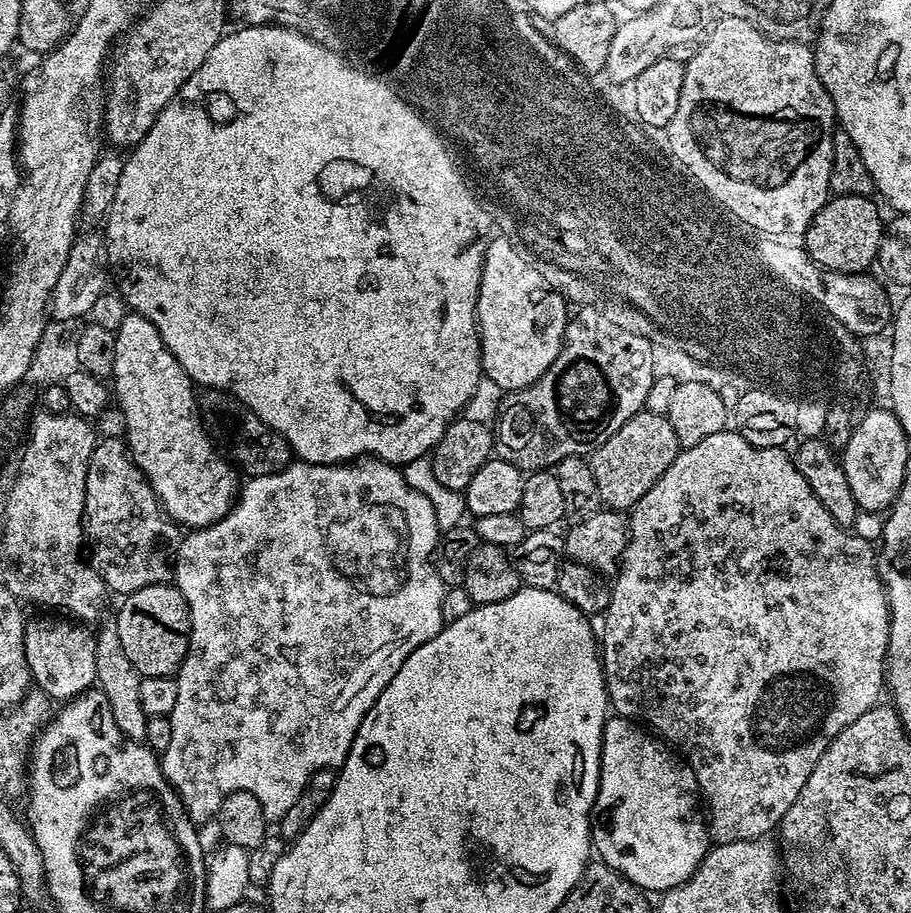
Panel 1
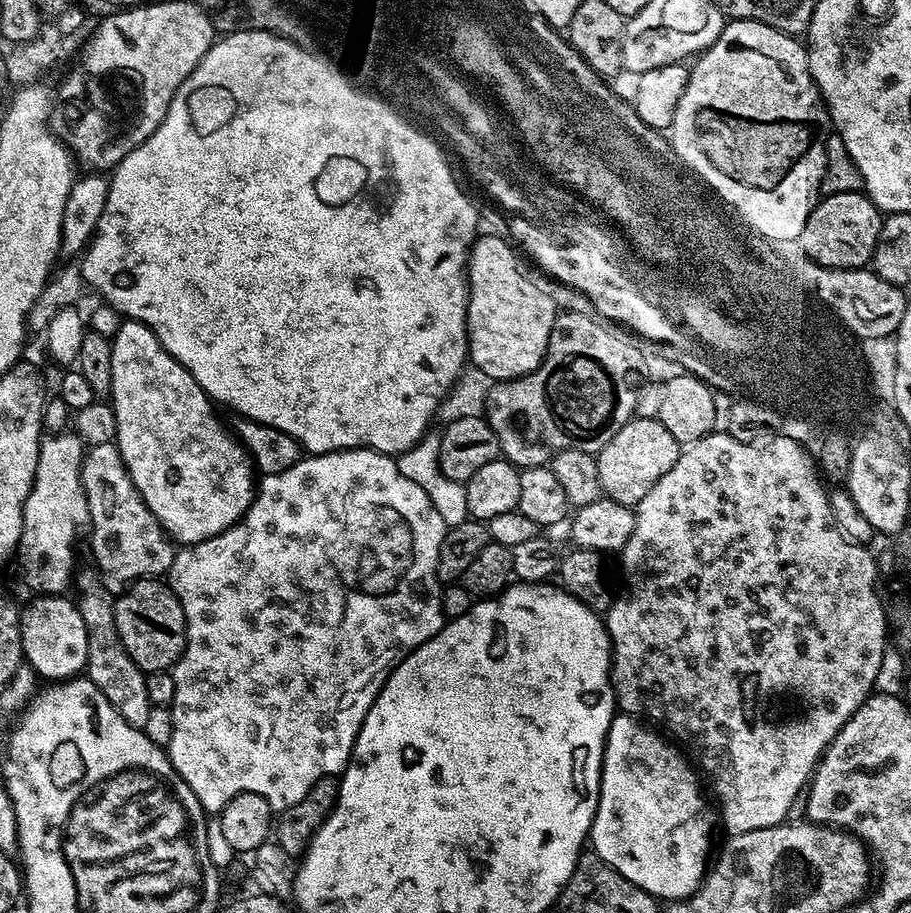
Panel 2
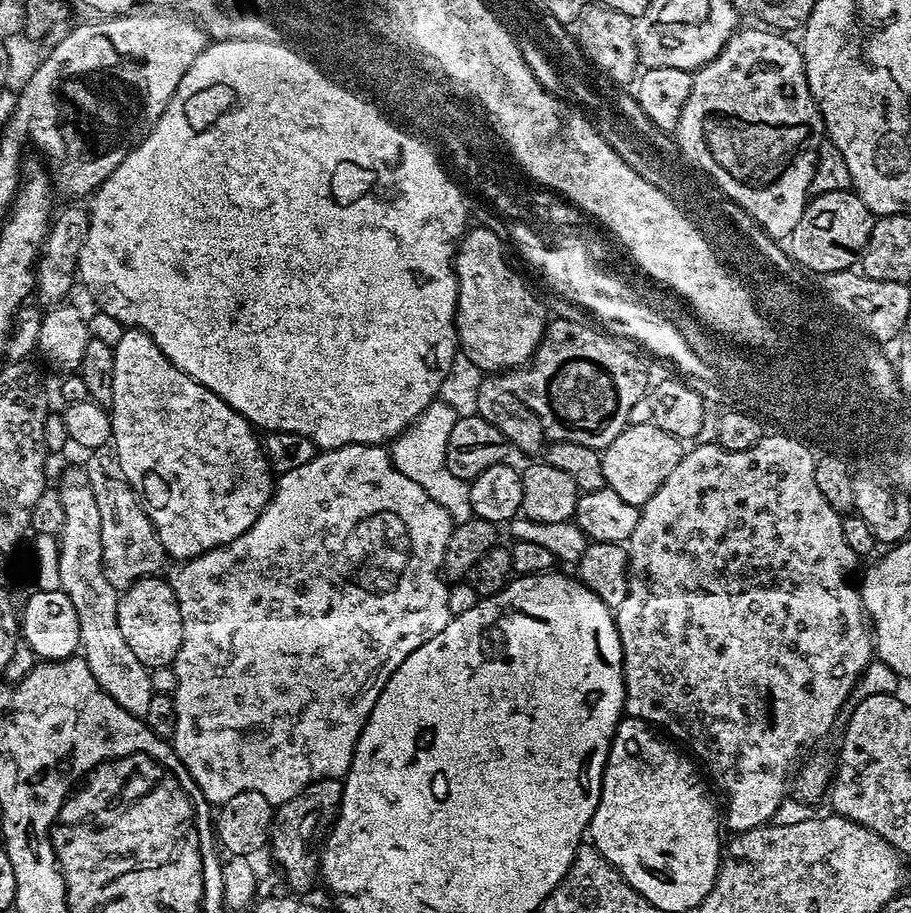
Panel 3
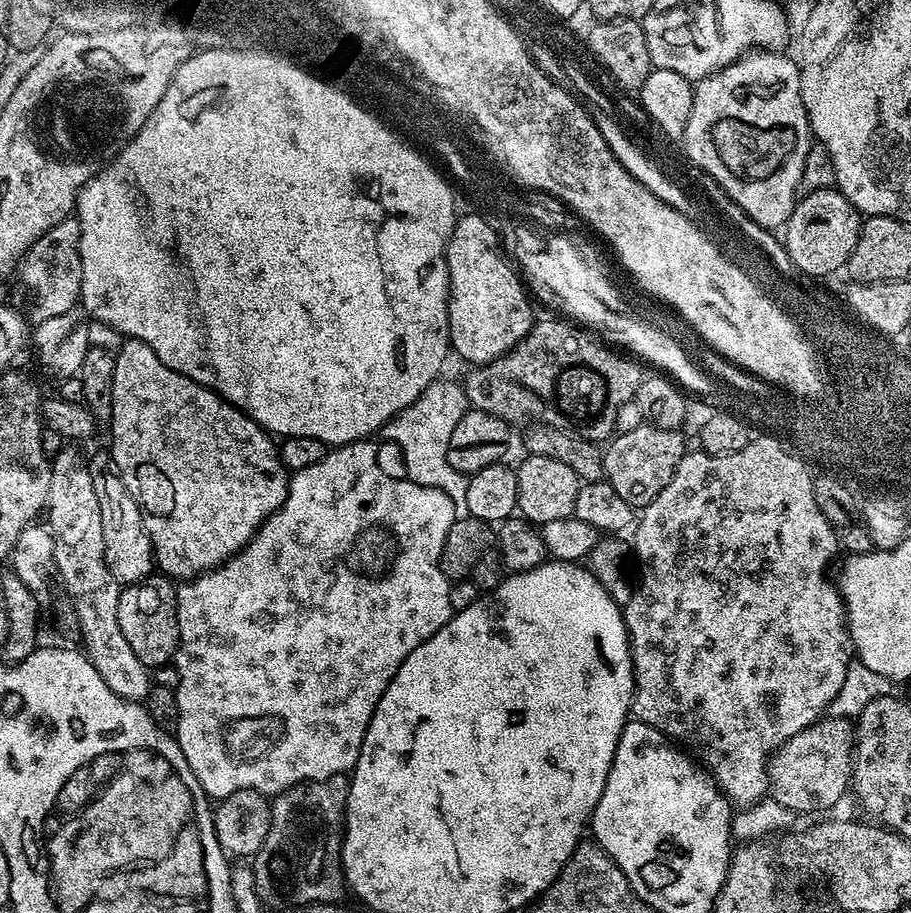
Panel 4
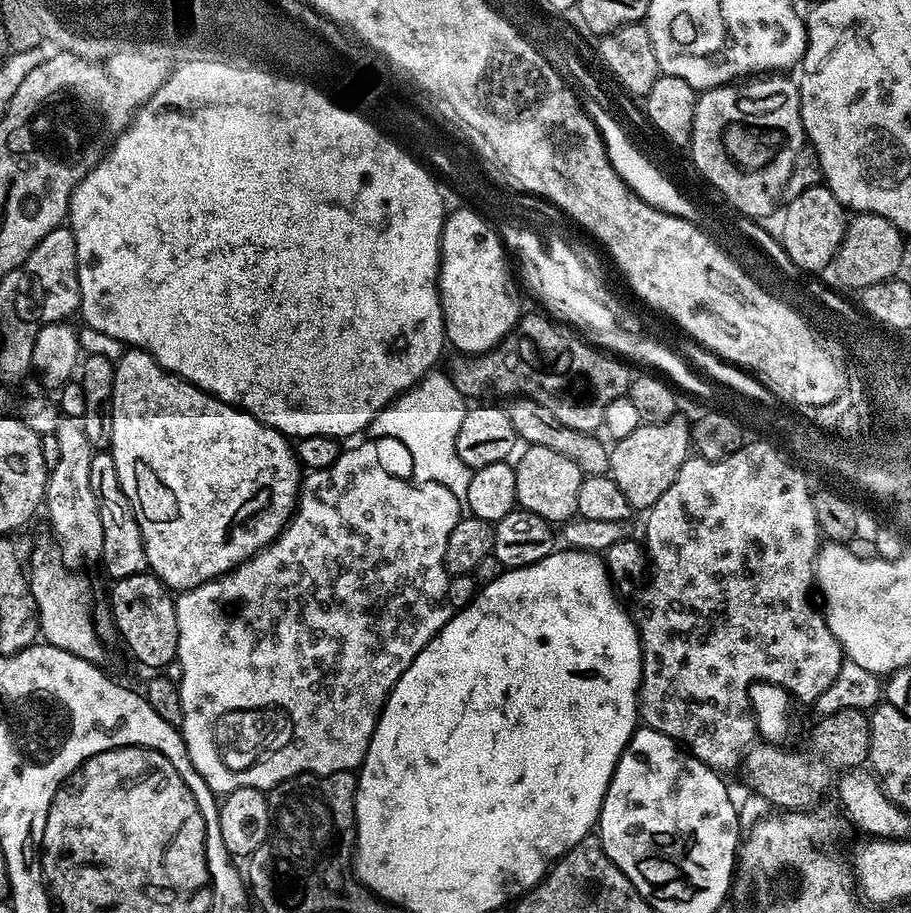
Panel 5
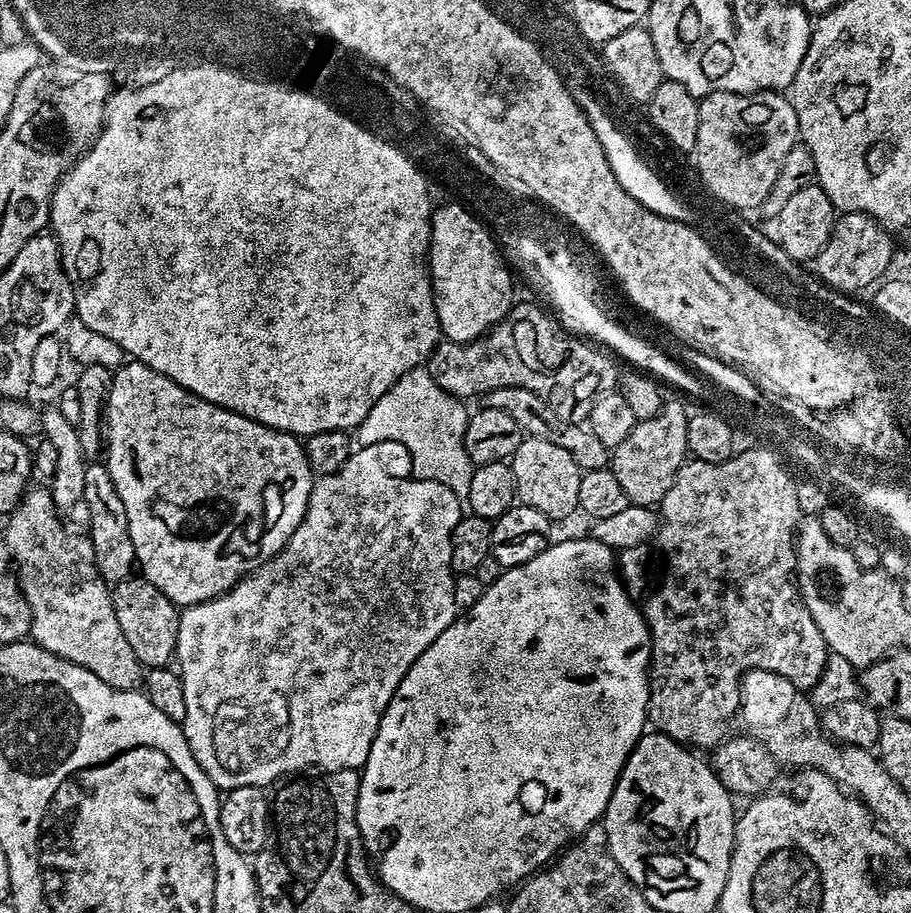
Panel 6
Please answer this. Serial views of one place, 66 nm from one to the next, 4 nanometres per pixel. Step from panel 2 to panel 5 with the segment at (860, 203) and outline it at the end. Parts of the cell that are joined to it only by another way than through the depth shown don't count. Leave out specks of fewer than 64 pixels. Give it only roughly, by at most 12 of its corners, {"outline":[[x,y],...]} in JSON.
{"outline":[[823,183],[762,225],[809,274],[831,265],[849,213]]}

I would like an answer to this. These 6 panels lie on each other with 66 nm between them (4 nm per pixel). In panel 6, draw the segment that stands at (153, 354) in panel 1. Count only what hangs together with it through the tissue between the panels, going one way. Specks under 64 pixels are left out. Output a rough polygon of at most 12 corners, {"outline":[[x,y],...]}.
{"outline":[[129,359],[106,463],[177,606],[277,556],[313,470],[288,432]]}

